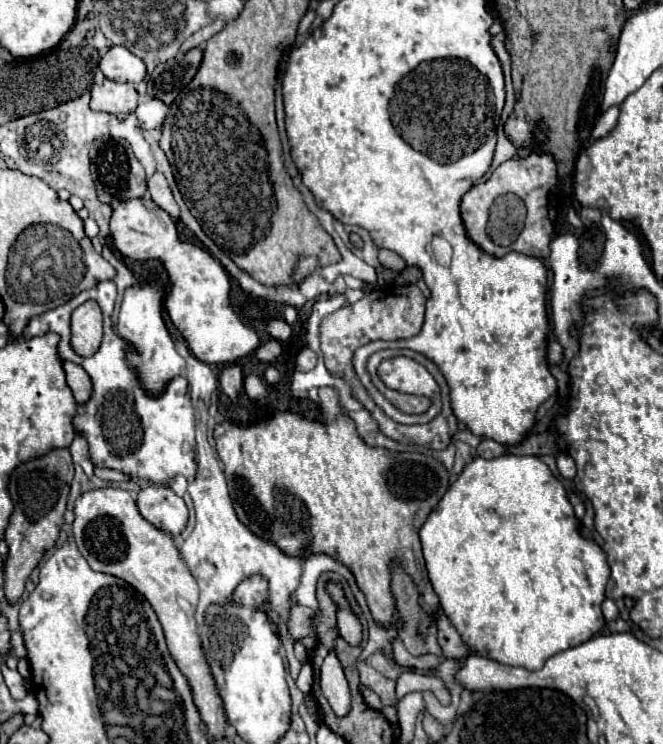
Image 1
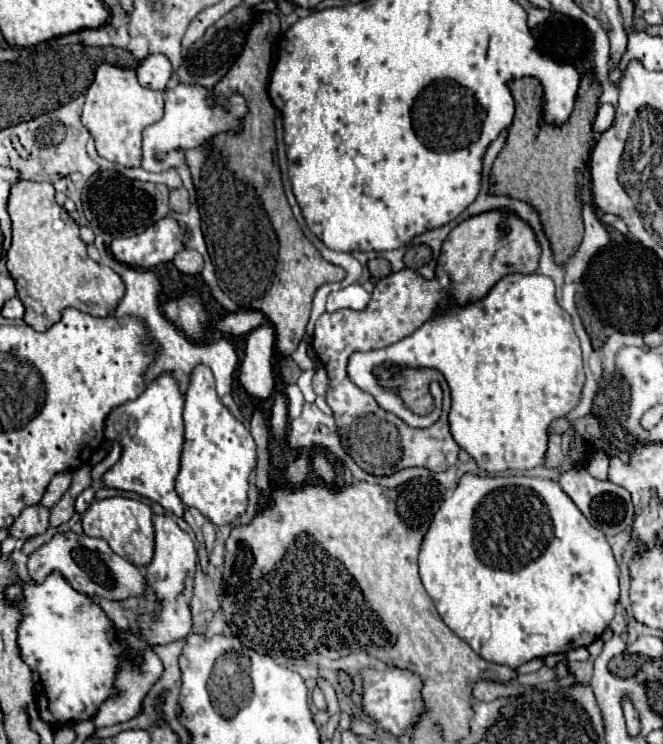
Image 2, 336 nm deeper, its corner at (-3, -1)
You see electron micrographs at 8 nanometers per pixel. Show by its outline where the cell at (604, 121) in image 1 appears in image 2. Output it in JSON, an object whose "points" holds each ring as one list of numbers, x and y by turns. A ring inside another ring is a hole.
{"points":[[599,104,597,116,593,120,593,130,595,132,605,132,613,124,613,118,615,118,615,108,611,104]]}

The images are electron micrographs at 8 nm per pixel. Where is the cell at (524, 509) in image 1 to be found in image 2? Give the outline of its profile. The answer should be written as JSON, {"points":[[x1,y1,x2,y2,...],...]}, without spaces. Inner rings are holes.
{"points":[[465,474,459,480,459,486,443,500,439,512,435,514,429,526,429,532,423,538,421,552,419,552,419,574,427,594,435,602,439,616,453,630,453,634,465,640,483,660,505,664,511,668,517,668,533,658,545,658,549,654,567,654,569,650,575,650,581,646,587,648,605,632,605,628,615,616,615,606,619,602,619,568,613,558,611,546,605,540,605,534,589,524,583,512,563,492,559,482,545,480,545,478,525,478,525,476,509,476,509,478,485,476,483,478,475,474]]}

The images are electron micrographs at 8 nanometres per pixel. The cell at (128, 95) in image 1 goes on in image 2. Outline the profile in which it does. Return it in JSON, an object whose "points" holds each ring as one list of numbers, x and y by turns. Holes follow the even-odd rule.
{"points":[[101,64,87,90,81,122,95,140,97,154,109,162,135,168,141,164,141,132,163,116,163,92,139,86,135,70]]}

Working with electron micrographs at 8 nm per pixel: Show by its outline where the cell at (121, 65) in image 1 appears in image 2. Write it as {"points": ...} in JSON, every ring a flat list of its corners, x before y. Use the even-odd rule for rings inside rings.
{"points":[[149,54,137,68,137,80,141,86,151,90,165,90,171,80,171,62,163,54]]}

